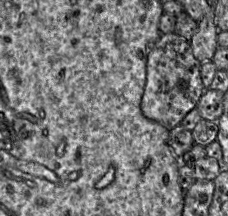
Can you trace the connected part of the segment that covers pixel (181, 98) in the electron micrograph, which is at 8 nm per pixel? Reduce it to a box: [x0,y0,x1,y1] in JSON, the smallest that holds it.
[141,33,206,130]

